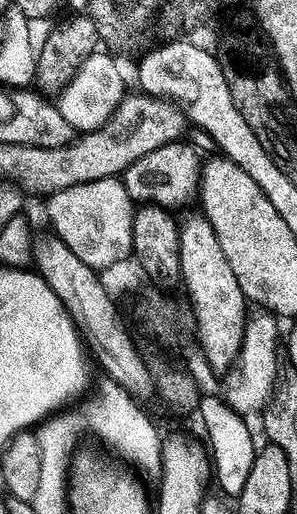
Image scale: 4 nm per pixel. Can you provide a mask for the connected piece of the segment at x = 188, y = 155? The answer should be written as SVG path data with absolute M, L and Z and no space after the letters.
M183 139L175 140L130 162L122 174L122 181L133 203L156 204L174 212L177 211L176 208L184 208L197 201L202 156L196 153L194 145L184 143Z

